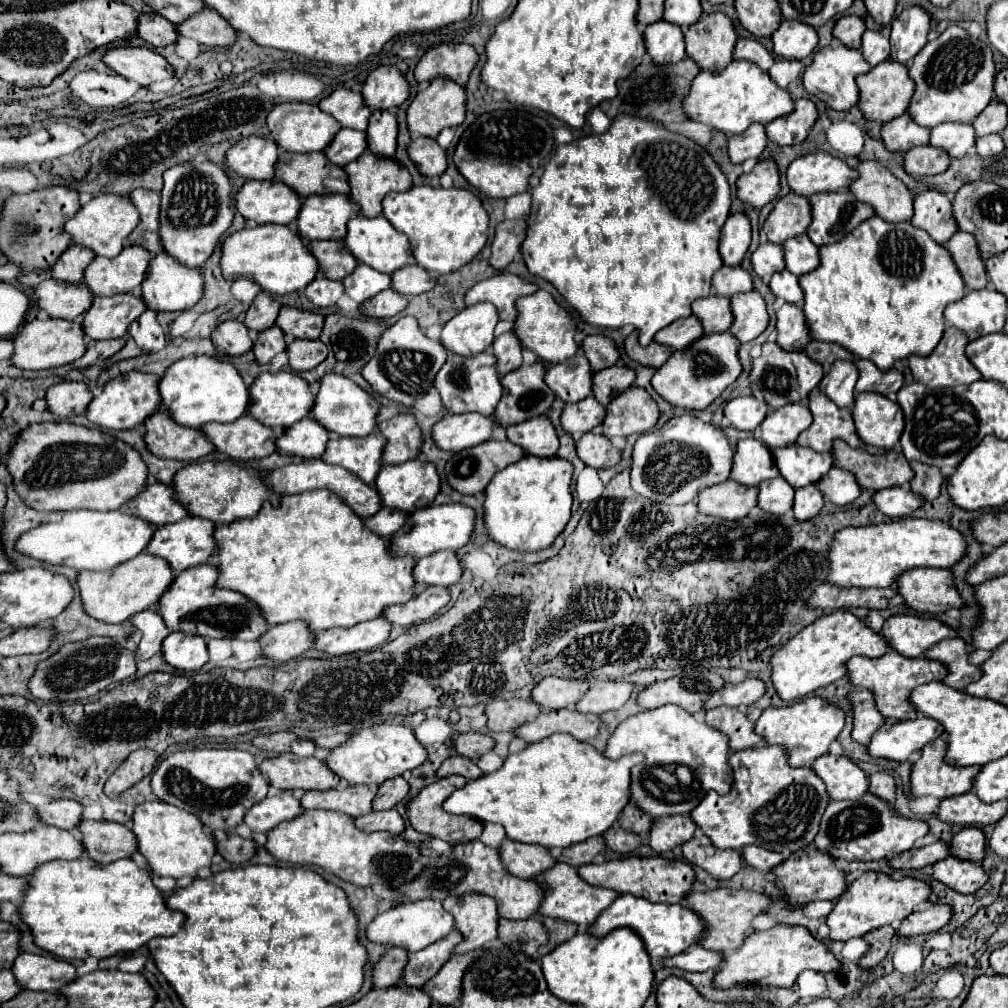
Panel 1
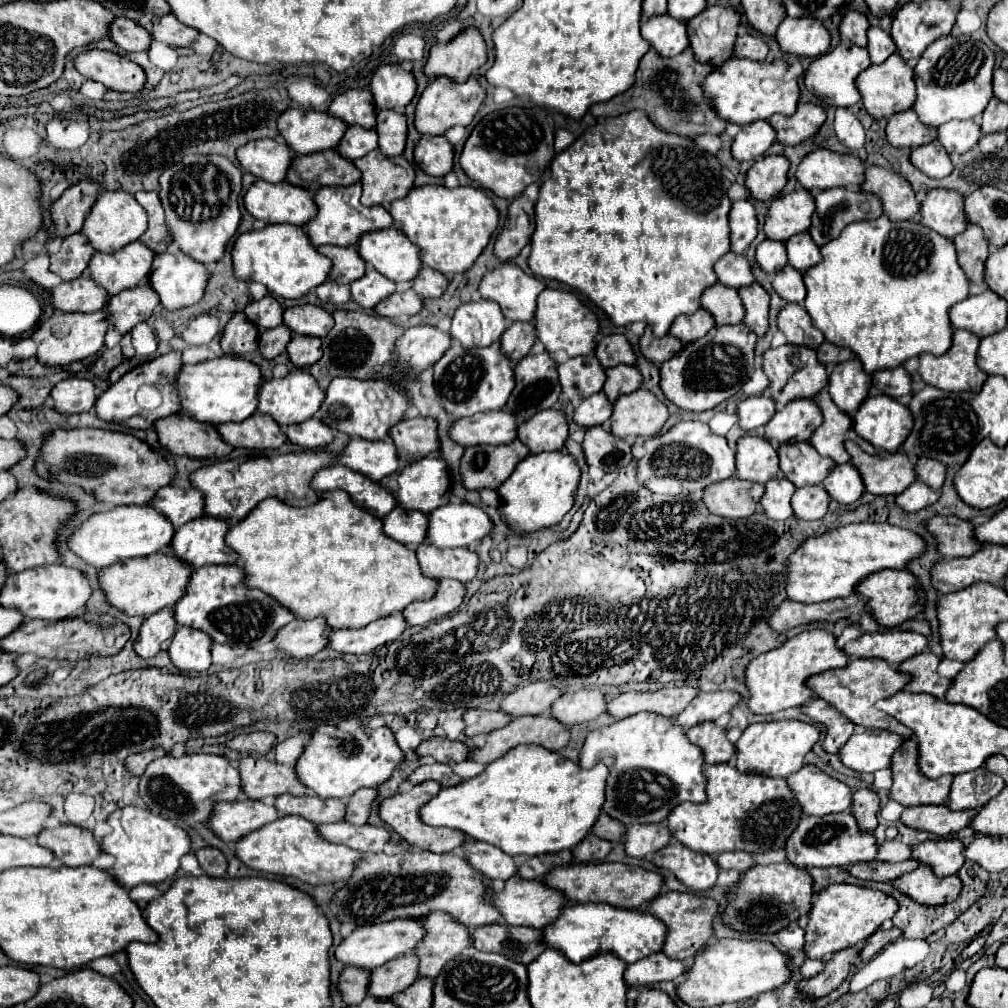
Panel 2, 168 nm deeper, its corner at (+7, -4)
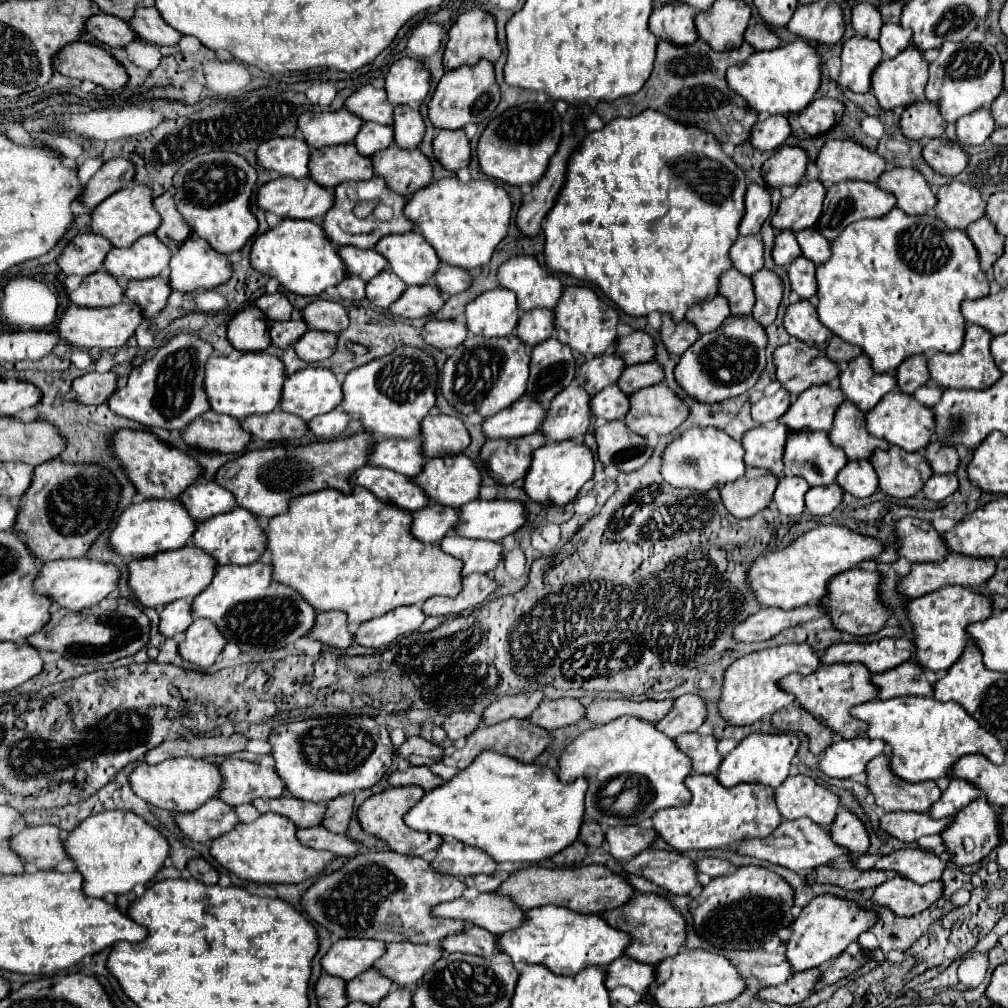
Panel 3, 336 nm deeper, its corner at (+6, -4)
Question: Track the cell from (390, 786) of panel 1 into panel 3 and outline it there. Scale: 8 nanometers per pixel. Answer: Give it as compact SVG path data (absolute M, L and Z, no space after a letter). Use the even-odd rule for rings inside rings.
M344 794L326 804L326 812L322 818L322 826L330 832L342 834L348 828L350 816L352 816L352 804L354 804L354 794Z

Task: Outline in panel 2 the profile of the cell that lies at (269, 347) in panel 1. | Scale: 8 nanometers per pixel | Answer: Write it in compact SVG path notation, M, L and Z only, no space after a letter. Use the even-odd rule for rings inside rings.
M283 324L277 326L277 328L265 330L259 336L259 352L261 352L261 356L265 360L273 360L275 356L279 356L279 354L285 352L285 346L289 344L289 340L291 340L289 328L285 328Z

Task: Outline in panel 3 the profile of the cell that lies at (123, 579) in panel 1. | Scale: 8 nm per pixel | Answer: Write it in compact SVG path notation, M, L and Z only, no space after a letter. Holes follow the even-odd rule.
M188 544L178 550L170 552L158 552L154 556L146 558L136 558L130 562L130 580L128 586L134 590L136 598L140 600L142 606L162 610L166 604L178 600L178 598L194 598L198 596L214 578L218 562L210 558L208 552L202 548Z

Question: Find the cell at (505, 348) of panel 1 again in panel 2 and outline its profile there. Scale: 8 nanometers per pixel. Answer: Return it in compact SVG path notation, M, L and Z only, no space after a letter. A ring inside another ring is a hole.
M517 322L517 324L511 324L499 344L501 344L501 352L515 364L519 362L521 358L527 356L529 348L533 346L535 342L535 328L531 322Z

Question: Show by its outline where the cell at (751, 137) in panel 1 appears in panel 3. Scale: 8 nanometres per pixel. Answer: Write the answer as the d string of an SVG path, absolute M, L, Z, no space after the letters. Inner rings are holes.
M774 114L754 124L750 144L756 146L758 150L776 150L784 144L784 140L790 134L792 134L792 128L788 124L788 118L782 114Z

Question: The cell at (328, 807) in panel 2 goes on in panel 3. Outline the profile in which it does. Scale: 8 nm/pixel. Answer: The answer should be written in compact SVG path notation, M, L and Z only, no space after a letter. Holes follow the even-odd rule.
M280 796L280 798L274 798L274 800L254 800L252 804L256 806L256 810L258 810L260 814L276 812L276 814L280 814L280 816L290 818L296 828L320 826L320 822L322 822L322 812L326 810L324 804L294 800L292 796Z

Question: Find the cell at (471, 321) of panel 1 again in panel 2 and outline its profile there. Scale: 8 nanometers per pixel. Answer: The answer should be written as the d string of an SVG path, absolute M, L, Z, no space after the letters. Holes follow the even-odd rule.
M475 300L457 308L449 334L463 348L481 348L499 340L505 330L501 308L491 300Z

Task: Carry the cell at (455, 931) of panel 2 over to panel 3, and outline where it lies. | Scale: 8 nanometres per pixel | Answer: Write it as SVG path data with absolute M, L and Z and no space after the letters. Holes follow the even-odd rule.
M386 944L386 952L372 968L390 978L400 988L414 988L426 970L440 958L442 950L430 944Z

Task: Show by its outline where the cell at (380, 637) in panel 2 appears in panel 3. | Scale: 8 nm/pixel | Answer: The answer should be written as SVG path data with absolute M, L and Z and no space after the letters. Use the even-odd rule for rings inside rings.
M400 606L386 612L380 618L364 622L358 628L354 642L366 648L388 646L398 636L418 630L424 620L426 620L426 614L422 612L420 606Z

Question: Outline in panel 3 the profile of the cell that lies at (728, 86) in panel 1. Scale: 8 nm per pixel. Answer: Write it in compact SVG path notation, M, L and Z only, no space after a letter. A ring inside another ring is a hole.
M796 38L790 44L784 44L774 50L754 52L744 64L730 68L726 80L734 92L744 96L752 110L758 114L774 114L770 108L780 108L782 114L794 114L804 110L812 100L822 80L822 58L812 44L802 38Z

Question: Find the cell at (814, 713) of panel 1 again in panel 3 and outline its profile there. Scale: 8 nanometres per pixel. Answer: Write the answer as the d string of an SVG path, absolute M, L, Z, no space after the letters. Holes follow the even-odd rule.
M750 734L722 760L716 780L726 788L742 782L778 788L788 776L790 760L794 758L798 744L800 740L794 734Z

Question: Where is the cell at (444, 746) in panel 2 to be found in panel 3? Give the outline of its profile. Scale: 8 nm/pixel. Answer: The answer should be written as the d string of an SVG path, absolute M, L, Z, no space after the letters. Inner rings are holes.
M408 736L406 742L398 748L398 754L412 766L430 766L434 762L440 762L444 756L442 748L434 746L422 736Z

